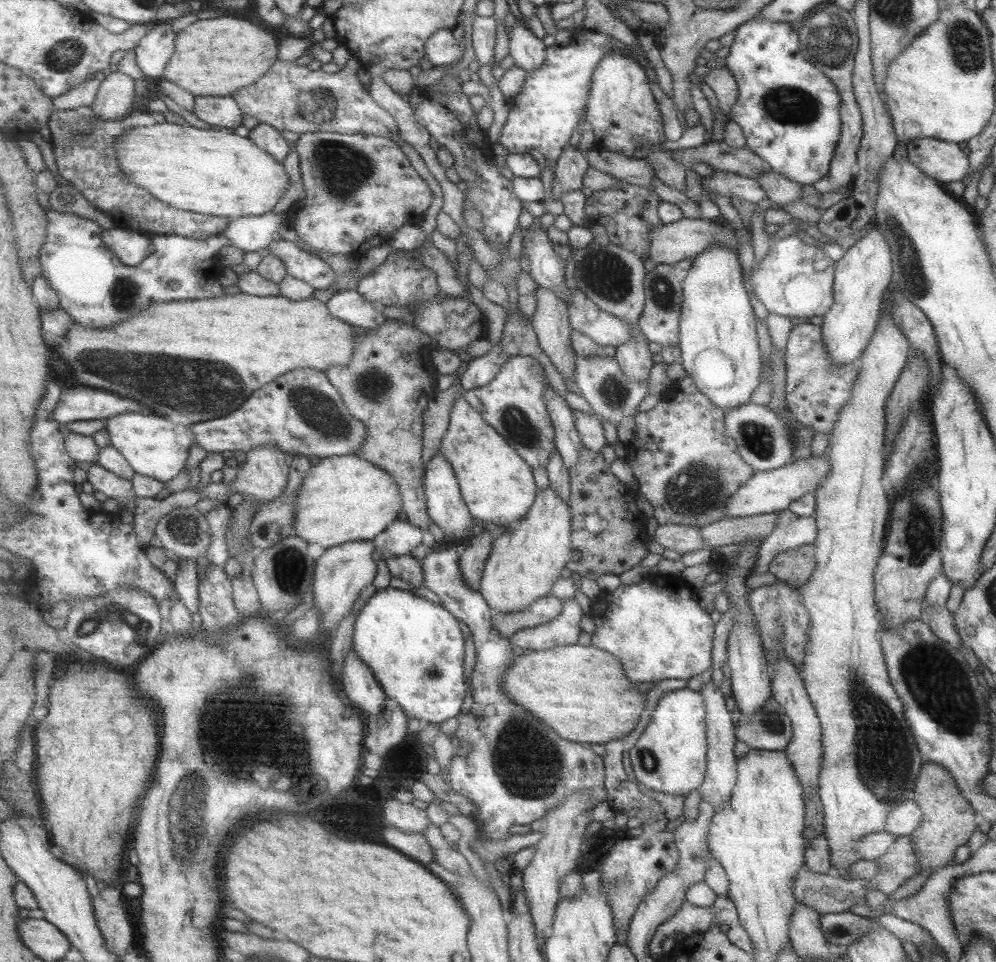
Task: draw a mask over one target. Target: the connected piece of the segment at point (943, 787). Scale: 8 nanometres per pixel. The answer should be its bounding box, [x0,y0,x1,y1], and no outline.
[911,760,980,872]

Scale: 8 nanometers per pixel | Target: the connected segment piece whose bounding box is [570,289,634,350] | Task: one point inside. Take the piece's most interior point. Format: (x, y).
(606, 329)

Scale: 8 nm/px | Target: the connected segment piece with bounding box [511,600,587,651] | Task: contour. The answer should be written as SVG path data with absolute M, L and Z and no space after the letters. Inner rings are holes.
M564 600L564 612L552 622L516 633L511 639L527 651L552 650L557 646L578 644L582 638L582 620L587 612L576 600Z

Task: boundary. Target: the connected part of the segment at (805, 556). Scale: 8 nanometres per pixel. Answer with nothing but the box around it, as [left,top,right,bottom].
[768,544,816,587]

